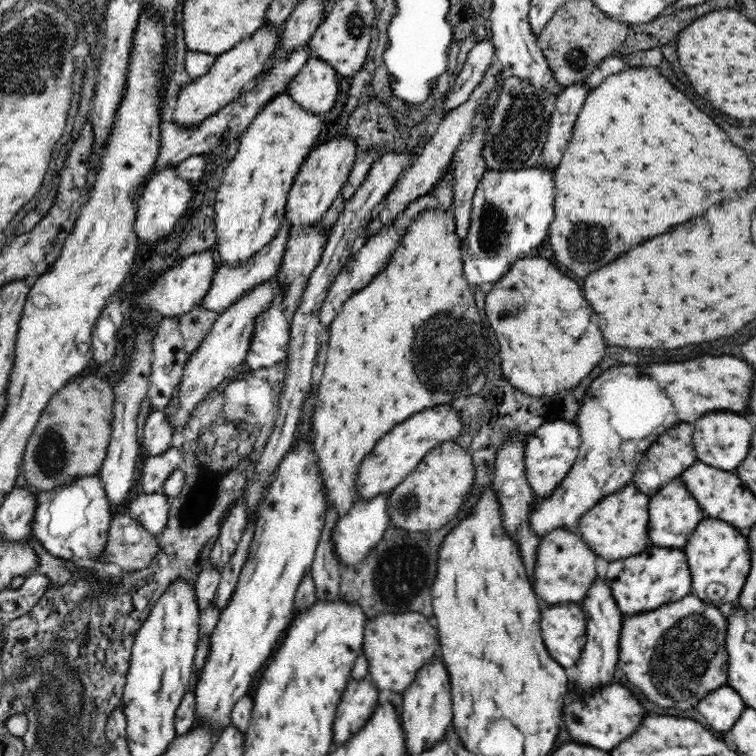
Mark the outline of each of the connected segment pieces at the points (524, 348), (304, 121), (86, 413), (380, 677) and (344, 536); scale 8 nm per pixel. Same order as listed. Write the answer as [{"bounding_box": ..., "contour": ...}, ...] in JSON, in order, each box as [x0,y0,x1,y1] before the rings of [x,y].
[{"bounding_box":[485,252,606,404],"contour":[[[535,252],[522,256],[493,284],[485,296],[486,314],[500,344],[502,371],[506,379],[510,380],[510,385],[534,398],[546,396],[546,400],[554,404],[560,395],[586,378],[588,372],[604,358],[606,342],[598,330],[598,318],[594,316],[594,310],[580,294],[580,286],[572,278],[560,274],[558,268],[554,268],[548,260],[534,256]]]},{"bounding_box":[214,92,324,266],"contour":[[[284,92],[270,99],[241,134],[238,153],[225,168],[215,198],[214,224],[222,264],[234,266],[243,263],[276,236],[278,229],[284,224],[287,198],[296,174],[306,156],[319,144],[316,140],[322,132],[322,122],[324,117],[306,111],[288,92]]]},{"bounding_box":[20,375,114,491],"contour":[[[93,375],[77,377],[49,400],[46,408],[42,410],[34,433],[28,440],[21,463],[20,470],[26,475],[26,481],[29,482],[30,488],[39,491],[59,490],[72,485],[76,479],[94,476],[101,470],[110,444],[114,399],[113,387]]]},{"bounding_box":[363,611,440,693],"contour":[[[416,611],[380,614],[367,621],[363,636],[363,658],[368,661],[368,678],[379,690],[403,693],[428,660],[440,656],[439,632],[433,620]]]},{"bounding_box":[331,494,390,566],"contour":[[[382,494],[376,498],[370,498],[366,501],[356,501],[354,506],[341,516],[335,527],[332,529],[331,542],[333,542],[335,553],[339,561],[346,566],[354,566],[362,562],[372,548],[382,540],[382,534],[385,534],[386,528],[390,526],[390,511],[388,511],[389,494]]]}]

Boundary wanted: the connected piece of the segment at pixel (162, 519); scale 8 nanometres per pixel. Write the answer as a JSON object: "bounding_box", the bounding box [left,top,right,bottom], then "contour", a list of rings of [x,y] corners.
{"bounding_box":[127,492,170,535],"contour":[[[162,492],[140,494],[135,500],[127,500],[128,514],[140,522],[146,530],[157,535],[168,524],[168,512],[170,512],[168,501],[169,498]]]}

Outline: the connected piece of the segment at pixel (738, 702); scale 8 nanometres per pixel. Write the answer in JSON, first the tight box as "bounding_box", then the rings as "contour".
{"bounding_box":[698,685,746,732],"contour":[[[726,685],[714,690],[710,696],[702,698],[698,704],[698,712],[718,732],[730,730],[746,708],[740,694]]]}

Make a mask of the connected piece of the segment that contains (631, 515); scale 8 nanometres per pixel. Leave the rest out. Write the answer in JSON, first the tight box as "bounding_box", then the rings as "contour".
{"bounding_box":[577,482,648,563],"contour":[[[633,482],[620,489],[595,503],[577,524],[579,536],[609,563],[634,556],[648,546],[648,495],[642,494]]]}

